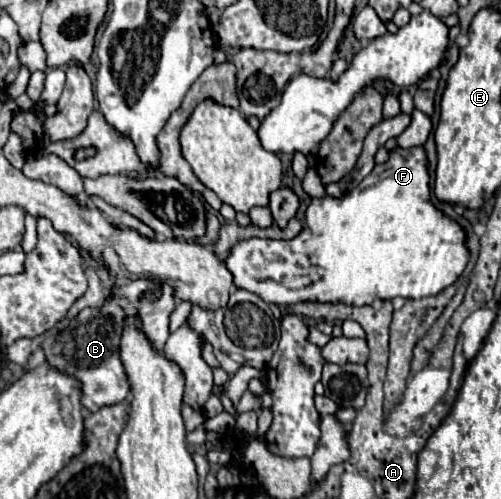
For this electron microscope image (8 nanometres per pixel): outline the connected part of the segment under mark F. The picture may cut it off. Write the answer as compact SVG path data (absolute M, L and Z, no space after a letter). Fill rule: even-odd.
M394 148L390 152L390 160L386 164L376 164L376 168L372 170L372 174L358 186L354 188L354 192L348 192L342 198L332 198L332 196L324 196L324 198L314 198L306 210L306 222L308 226L300 232L300 236L296 236L294 240L260 240L260 238L250 238L244 240L240 244L236 244L232 248L232 254L226 260L228 270L234 276L234 284L238 288L244 288L248 292L258 294L262 300L270 302L270 304L278 304L278 306L288 306L288 304L296 304L302 300L342 300L344 304L370 304L374 298L380 300L392 300L396 296L402 298L426 298L426 296L436 296L438 292L442 292L446 286L454 284L458 280L458 276L464 272L466 264L470 262L470 250L466 246L466 230L448 214L444 214L440 208L434 206L432 202L432 192L430 192L430 172L428 172L428 158L424 148Z

